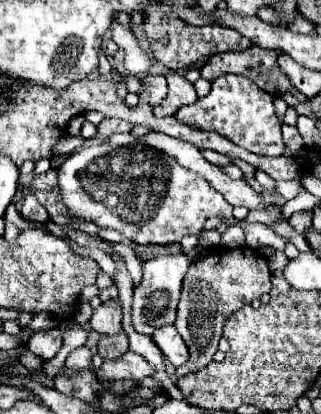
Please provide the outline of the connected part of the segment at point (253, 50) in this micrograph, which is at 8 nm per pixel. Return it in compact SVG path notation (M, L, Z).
M251 46L249 50L243 52L215 54L201 68L201 78L209 82L225 74L237 74L237 76L243 74L269 94L285 94L293 88L287 76L279 76L277 54L261 46Z

